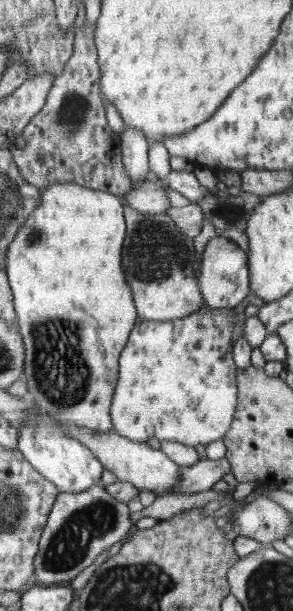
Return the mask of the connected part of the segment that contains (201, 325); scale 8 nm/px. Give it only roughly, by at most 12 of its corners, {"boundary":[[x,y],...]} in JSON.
{"boundary":[[232,308],[142,320],[114,430],[207,445],[238,407]]}

